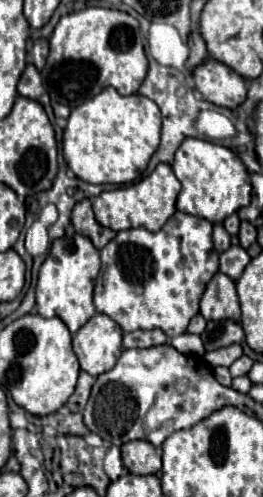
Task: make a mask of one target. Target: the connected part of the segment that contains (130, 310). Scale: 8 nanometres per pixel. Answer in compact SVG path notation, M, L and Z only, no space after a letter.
M176 211L156 233L146 229L118 231L116 237L100 251L100 259L102 269L96 277L94 289L96 311L108 313L108 317L112 317L126 333L136 329L162 329L170 339L186 333L190 319L198 313L198 303L208 281L218 271L218 251L212 245L212 223L180 211Z

